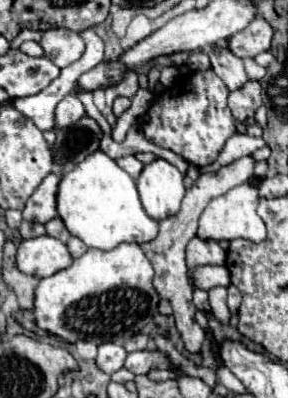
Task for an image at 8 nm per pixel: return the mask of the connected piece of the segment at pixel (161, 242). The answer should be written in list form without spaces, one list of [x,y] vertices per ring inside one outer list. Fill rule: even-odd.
[[[252,156],[240,158],[236,162],[232,162],[230,166],[224,166],[216,172],[210,174],[202,174],[194,186],[186,192],[184,200],[182,200],[182,208],[176,216],[170,216],[168,220],[162,220],[158,226],[158,236],[154,240],[150,240],[150,244],[140,244],[140,248],[146,252],[148,260],[154,266],[154,288],[160,294],[160,298],[166,298],[172,304],[174,310],[174,318],[176,318],[176,328],[184,340],[184,346],[190,354],[200,352],[202,342],[204,342],[204,332],[202,328],[196,324],[194,314],[196,314],[196,306],[192,304],[192,286],[188,284],[188,276],[186,276],[186,262],[184,262],[184,250],[188,240],[192,240],[196,236],[198,230],[198,218],[202,214],[202,210],[206,208],[206,204],[216,198],[226,194],[230,188],[244,184],[254,170],[254,160]]]

